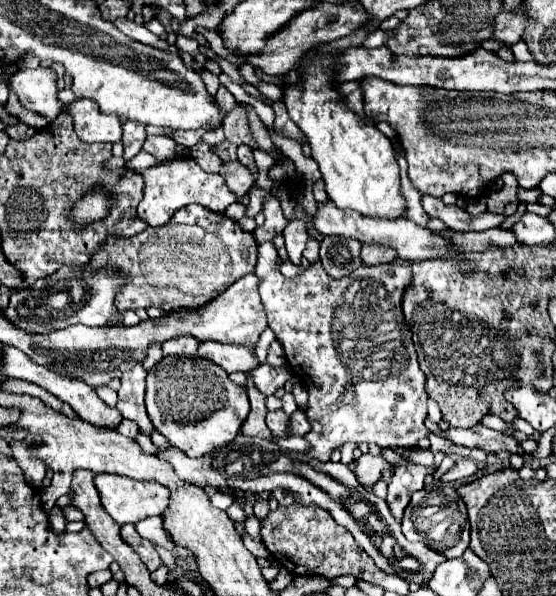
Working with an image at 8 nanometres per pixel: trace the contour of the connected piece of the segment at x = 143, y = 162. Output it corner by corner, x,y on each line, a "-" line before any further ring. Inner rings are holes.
140,151
136,157
132,157
130,161
126,161
126,167
128,167
128,169
132,169
132,171
142,173
144,169
148,169
148,167
152,167
152,165
156,165
156,163
158,163
158,161
156,161
150,153

